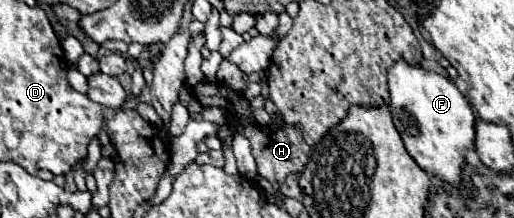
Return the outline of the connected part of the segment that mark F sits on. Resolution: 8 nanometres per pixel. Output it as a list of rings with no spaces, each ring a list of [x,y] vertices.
[[[397,61],[389,69],[389,111],[409,155],[421,169],[437,175],[449,185],[461,183],[465,151],[475,149],[475,113],[465,95],[447,77],[427,71],[421,65]]]

